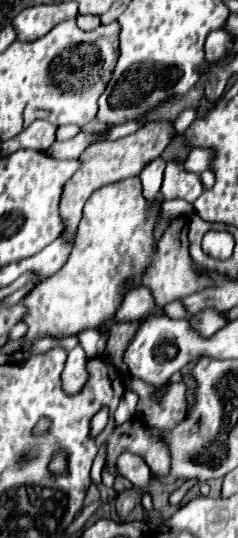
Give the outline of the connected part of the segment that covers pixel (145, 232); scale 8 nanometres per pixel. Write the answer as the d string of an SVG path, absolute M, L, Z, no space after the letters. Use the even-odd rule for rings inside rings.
M137 176L95 190L83 208L83 218L67 262L53 276L43 278L21 300L27 308L27 314L23 316L23 322L27 324L27 342L19 352L29 354L33 344L45 336L63 340L77 336L87 328L105 326L109 330L109 338L103 360L125 374L127 366L123 364L123 352L137 334L137 328L147 320L115 320L127 292L145 286L151 290L155 304L165 308L165 304L173 300L183 300L193 292L211 288L205 276L197 276L197 268L193 268L193 260L189 256L189 218L181 214L171 218L161 240L155 242L155 226L159 216L161 204L153 208L153 216L145 212L145 198ZM129 280L133 280L133 288L125 288Z

